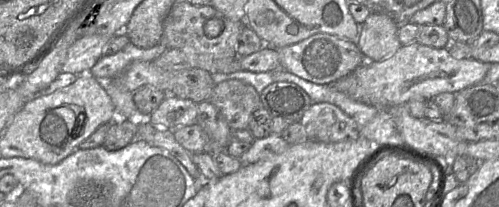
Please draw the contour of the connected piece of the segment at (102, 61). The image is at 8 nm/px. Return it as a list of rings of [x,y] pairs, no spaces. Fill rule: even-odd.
[[[164,32],[161,41],[152,48],[140,48],[129,42],[122,50],[102,56],[88,72],[97,80],[112,80],[134,61],[154,61],[168,49]]]

